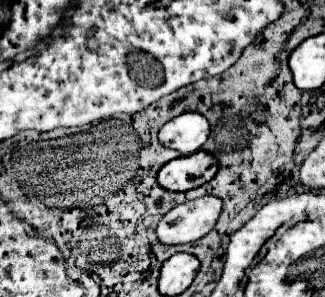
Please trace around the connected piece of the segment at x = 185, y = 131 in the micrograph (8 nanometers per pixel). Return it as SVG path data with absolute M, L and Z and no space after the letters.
M184 112L174 120L166 122L160 128L158 138L166 148L178 150L182 156L188 156L204 146L208 134L210 134L210 124L202 114Z

